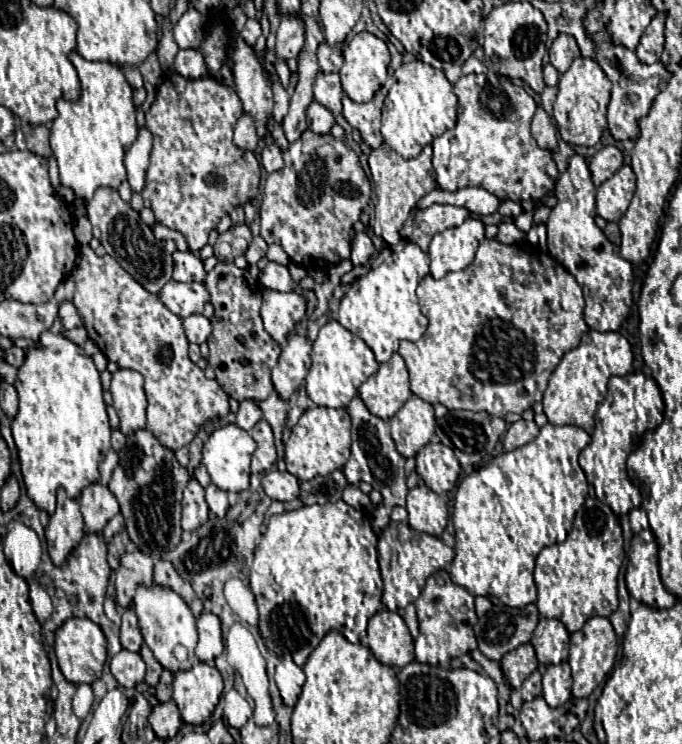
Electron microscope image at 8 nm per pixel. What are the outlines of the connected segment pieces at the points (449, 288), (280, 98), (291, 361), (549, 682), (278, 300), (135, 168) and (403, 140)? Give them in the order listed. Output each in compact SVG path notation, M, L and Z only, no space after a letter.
M482 240L480 246L478 246L478 252L476 252L476 258L474 262L460 270L460 272L448 272L444 278L432 278L430 274L424 276L418 284L418 300L420 300L420 308L422 308L422 314L430 320L424 336L418 340L418 342L400 342L400 356L404 358L406 362L406 368L410 372L410 386L412 386L412 392L430 402L430 404L444 404L448 410L472 410L472 412L488 412L492 416L506 416L508 412L516 412L516 414L522 414L524 410L528 410L534 402L540 402L542 400L542 394L544 394L544 388L548 384L548 378L550 374L554 372L556 364L560 362L560 358L564 356L564 352L576 348L576 344L580 344L580 338L590 330L584 322L584 296L582 296L582 288L580 284L576 282L576 278L560 264L556 262L550 254L544 254L544 252L538 252L538 250L532 250L524 244L502 244L498 240Z
M276 80L272 84L272 92L274 92L274 122L282 122L282 118L288 112L288 104L290 104L290 94L282 88L280 80Z
M294 334L288 338L278 364L272 368L272 384L282 400L290 400L290 396L304 384L310 366L310 352L312 344L304 336Z
M568 662L562 664L550 664L546 674L542 676L542 696L544 700L552 706L558 708L562 706L572 694L572 676L570 676L570 666Z
M262 292L261 318L264 320L266 332L282 344L294 330L296 324L306 316L306 300L298 292Z
M140 128L140 134L132 148L128 150L124 158L124 166L128 170L128 184L132 192L142 192L144 190L144 176L148 170L148 160L150 160L150 150L152 150L152 134L146 128Z
M414 60L396 70L396 82L390 88L382 106L382 136L384 142L402 158L416 158L424 146L432 144L436 136L452 130L456 124L456 94L444 72Z

